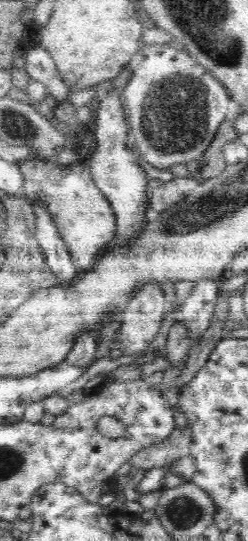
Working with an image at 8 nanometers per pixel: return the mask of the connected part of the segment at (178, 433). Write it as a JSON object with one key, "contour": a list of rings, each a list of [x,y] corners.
{"contour":[[[188,426],[182,430],[174,429],[164,441],[139,451],[135,455],[136,464],[146,468],[168,467],[181,457],[190,455],[191,444],[192,433]]]}

